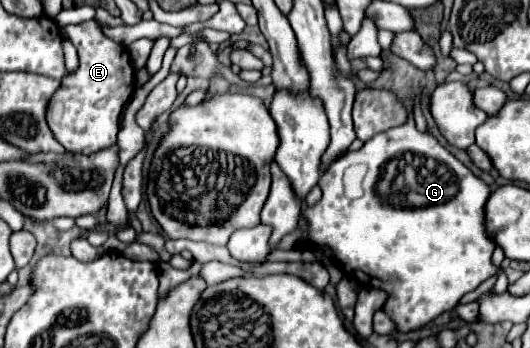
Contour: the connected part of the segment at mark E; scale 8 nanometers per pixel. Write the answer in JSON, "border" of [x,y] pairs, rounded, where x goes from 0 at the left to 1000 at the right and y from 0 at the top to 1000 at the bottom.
{"border":[[[170,55],[147,72],[128,72],[125,95],[147,147],[147,198],[117,221],[109,261],[87,307],[87,353],[106,405],[132,440],[170,445],[219,411],[226,325],[253,267],[253,193],[234,129],[204,112],[189,66]]]}

